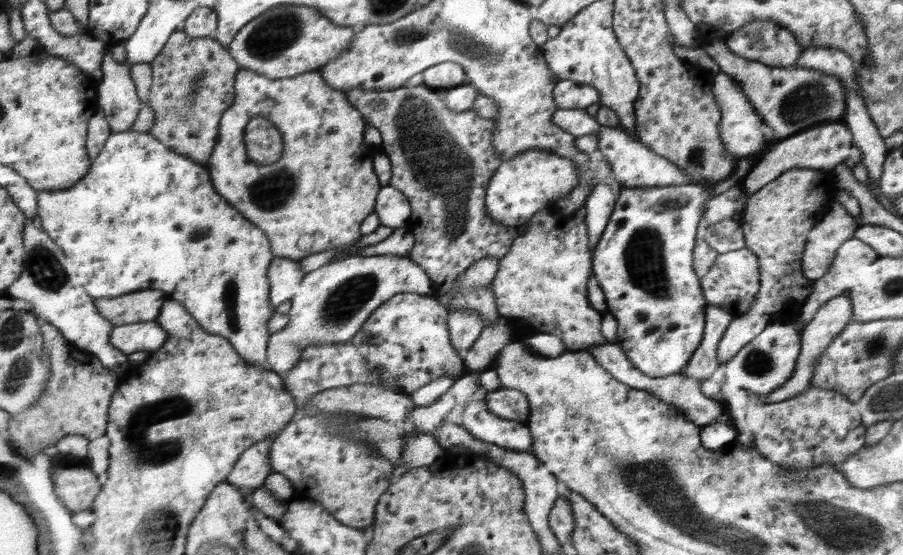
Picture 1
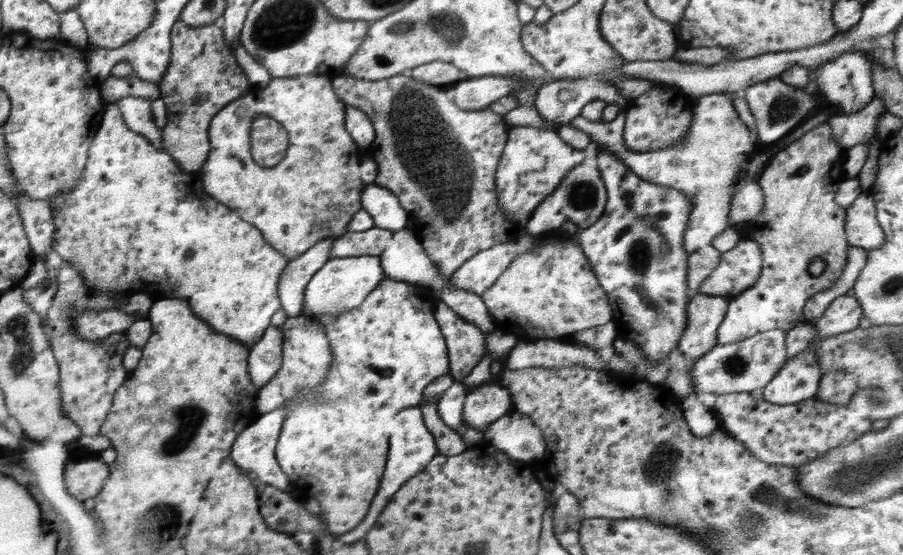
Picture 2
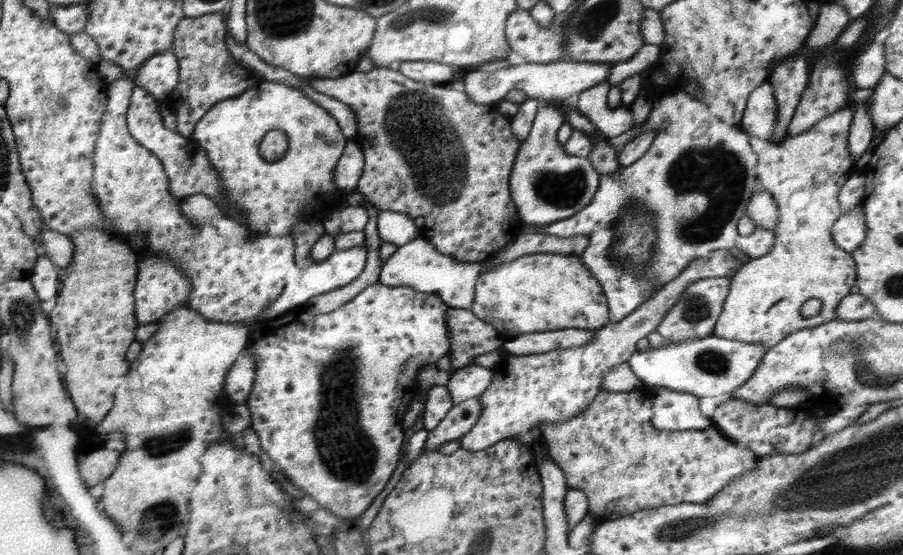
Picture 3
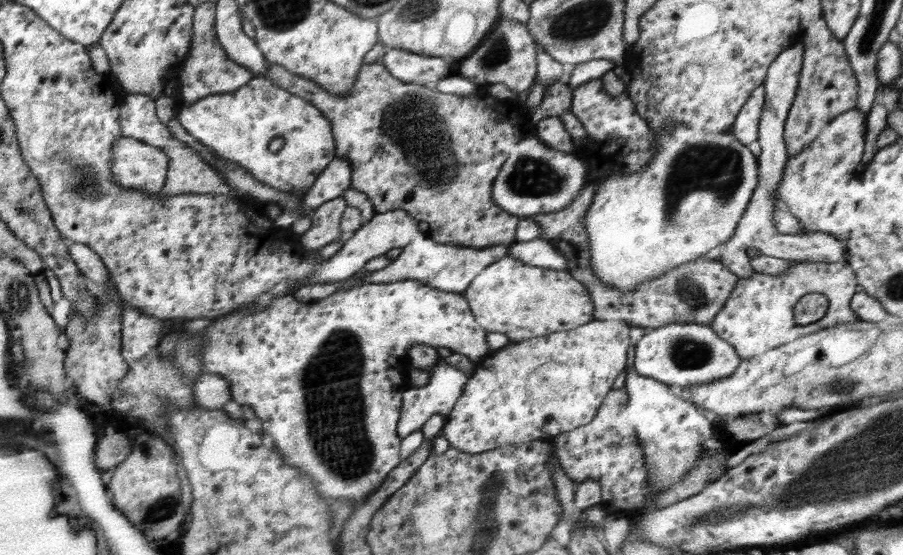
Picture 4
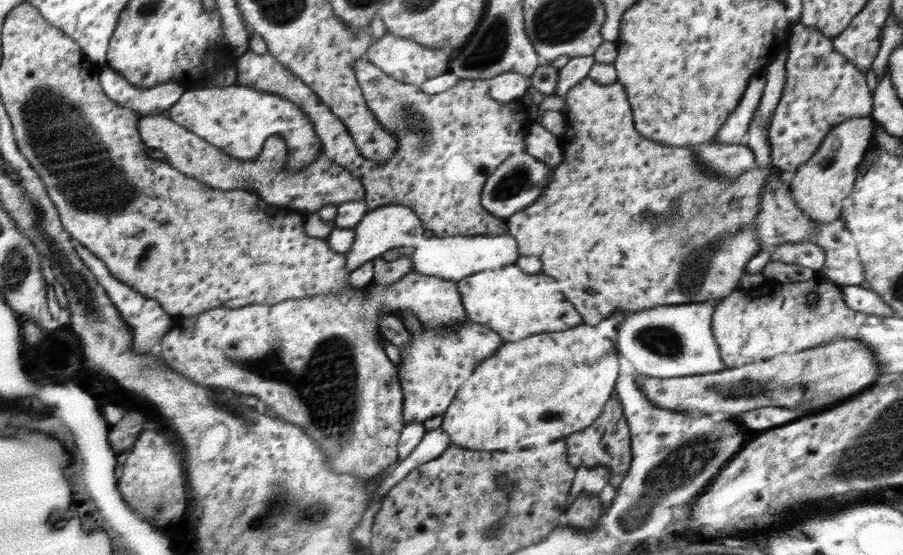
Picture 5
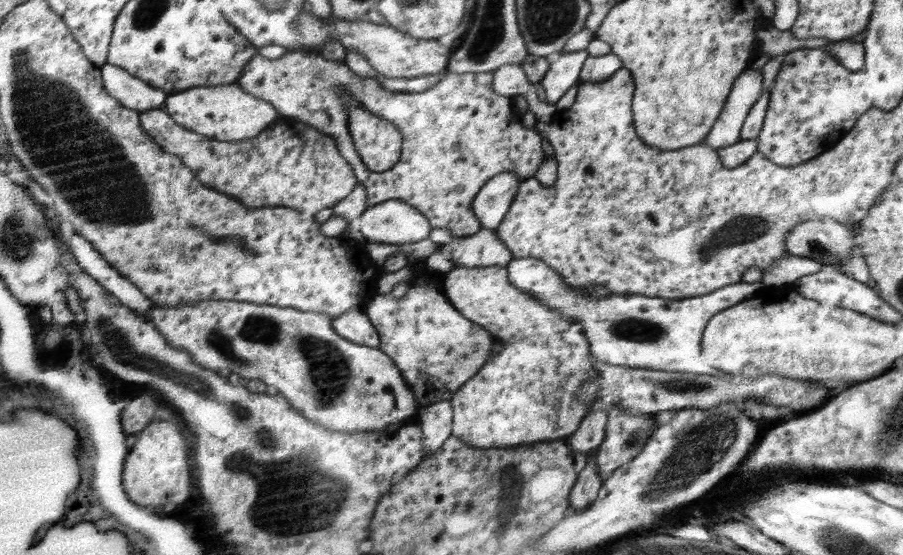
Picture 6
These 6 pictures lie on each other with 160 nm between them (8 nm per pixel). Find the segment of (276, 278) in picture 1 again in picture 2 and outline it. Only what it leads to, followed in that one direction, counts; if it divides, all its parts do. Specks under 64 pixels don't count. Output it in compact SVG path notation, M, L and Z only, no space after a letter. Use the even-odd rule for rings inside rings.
M332 239L318 242L312 249L295 260L289 261L281 281L278 282L278 294L281 299L281 307L289 318L302 314L303 298L306 285L312 276L330 259Z

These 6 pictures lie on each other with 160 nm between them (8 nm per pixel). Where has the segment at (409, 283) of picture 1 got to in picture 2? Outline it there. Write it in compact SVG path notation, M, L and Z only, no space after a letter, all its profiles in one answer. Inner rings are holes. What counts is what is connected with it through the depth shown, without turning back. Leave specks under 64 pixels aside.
M378 257L330 258L306 285L302 315L313 321L320 314L327 314L333 320L342 318L342 314L348 314L350 310L358 310L358 306L362 306L366 301L369 292L376 290L376 286L386 279L388 277L380 267ZM270 325L262 338L249 349L247 369L252 384L259 388L267 385L282 364L283 331L281 327Z

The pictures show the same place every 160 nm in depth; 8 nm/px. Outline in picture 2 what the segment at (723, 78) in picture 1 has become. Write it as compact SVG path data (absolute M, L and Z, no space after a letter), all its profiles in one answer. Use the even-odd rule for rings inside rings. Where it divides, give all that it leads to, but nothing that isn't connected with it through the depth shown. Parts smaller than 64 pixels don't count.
M725 93L706 95L696 99L693 106L693 117L687 133L683 136L681 143L676 143L666 148L653 151L630 150L623 143L623 128L625 127L625 116L618 116L610 122L592 122L581 114L567 124L553 124L543 120L535 107L523 107L518 105L516 109L503 115L504 122L510 127L515 125L532 125L557 132L562 125L583 130L592 140L586 148L586 160L594 166L597 165L595 152L598 147L608 148L629 169L646 182L669 186L681 190L691 198L693 210L688 219L683 236L684 251L688 255L694 251L708 246L711 248L713 240L719 232L726 230L729 226L729 212L731 196L734 196L737 174L741 167L748 163L758 149L758 143L752 138L752 132L748 126L738 117L734 110L732 99Z

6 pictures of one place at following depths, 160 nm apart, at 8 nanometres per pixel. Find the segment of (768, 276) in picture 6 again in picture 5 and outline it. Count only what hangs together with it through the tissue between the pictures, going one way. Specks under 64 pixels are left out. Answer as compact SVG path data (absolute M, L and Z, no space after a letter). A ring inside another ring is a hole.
M784 242L771 249L770 261L811 268L818 273L826 264L824 249L810 242Z

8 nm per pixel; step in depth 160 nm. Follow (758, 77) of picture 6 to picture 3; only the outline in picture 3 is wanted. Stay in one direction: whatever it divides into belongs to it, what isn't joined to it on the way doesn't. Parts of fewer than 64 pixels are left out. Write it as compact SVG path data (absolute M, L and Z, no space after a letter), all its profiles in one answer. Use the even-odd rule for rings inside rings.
M767 80L750 93L739 126L750 137L767 138L773 133L776 119L773 86Z

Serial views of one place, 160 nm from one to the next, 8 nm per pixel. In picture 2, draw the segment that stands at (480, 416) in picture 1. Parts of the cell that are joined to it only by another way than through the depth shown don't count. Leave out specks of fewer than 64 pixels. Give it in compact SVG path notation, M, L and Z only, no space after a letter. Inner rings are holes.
M518 410L491 422L482 429L482 438L518 461L536 464L545 454L545 438L540 428Z

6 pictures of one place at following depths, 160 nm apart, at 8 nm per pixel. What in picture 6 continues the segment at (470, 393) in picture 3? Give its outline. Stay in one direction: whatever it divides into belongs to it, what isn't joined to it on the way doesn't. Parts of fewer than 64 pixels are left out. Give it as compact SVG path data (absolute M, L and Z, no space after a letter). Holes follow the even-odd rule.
M420 262L423 269L412 278L406 294L396 299L392 293L385 295L378 294L372 297L368 304L368 319L371 325L378 331L380 342L377 346L401 369L410 390L414 393L418 408L434 405L438 401L451 401L466 381L472 380L480 368L484 366L488 354L492 352L496 339L485 327L465 318L460 311L449 301L445 289L437 287L438 279L442 279L444 285L445 273L435 271L432 262Z

